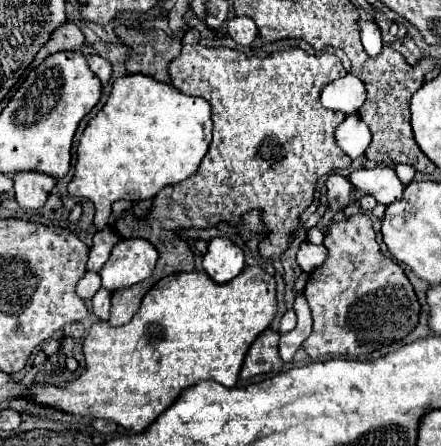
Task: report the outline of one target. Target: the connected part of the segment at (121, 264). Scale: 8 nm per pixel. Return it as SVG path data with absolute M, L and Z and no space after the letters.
M123 239L113 247L109 261L101 267L101 283L111 293L141 283L152 275L158 258L157 249L147 239Z

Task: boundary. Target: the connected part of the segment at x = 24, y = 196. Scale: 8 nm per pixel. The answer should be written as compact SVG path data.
M21 171L21 175L13 175L13 183L17 203L23 209L39 209L55 187L55 179L41 175L41 171Z

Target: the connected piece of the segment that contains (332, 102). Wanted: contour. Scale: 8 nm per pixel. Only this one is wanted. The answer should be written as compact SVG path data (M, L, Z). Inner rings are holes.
M348 73L323 87L321 105L325 109L341 111L345 115L355 115L366 99L366 88L358 77Z

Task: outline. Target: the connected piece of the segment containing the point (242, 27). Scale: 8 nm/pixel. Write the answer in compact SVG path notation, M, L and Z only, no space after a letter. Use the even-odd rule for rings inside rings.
M231 17L227 21L227 33L237 45L249 47L257 35L257 27L249 17Z

